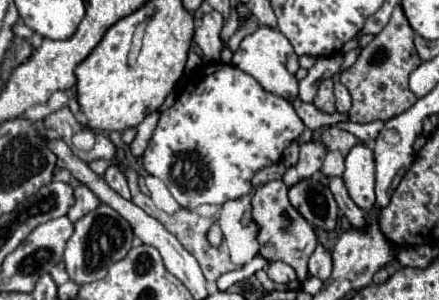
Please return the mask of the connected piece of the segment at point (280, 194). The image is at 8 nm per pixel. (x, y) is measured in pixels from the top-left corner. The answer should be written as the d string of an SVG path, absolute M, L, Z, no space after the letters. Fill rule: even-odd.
M282 180L266 182L254 190L252 220L258 226L258 244L260 244L258 256L266 258L268 262L282 260L282 262L290 264L296 270L298 280L304 280L306 272L308 272L308 258L314 252L318 240L316 240L312 224L306 222L306 218L300 216L300 212L290 204L288 188Z

